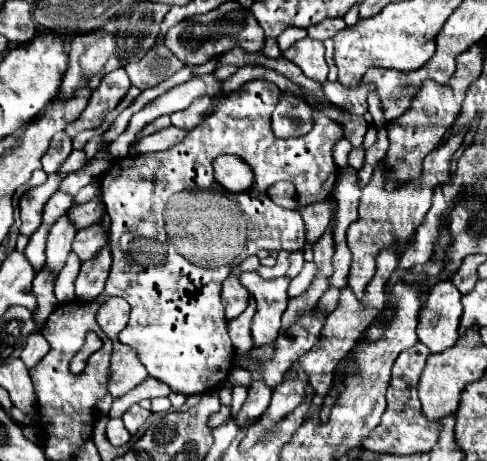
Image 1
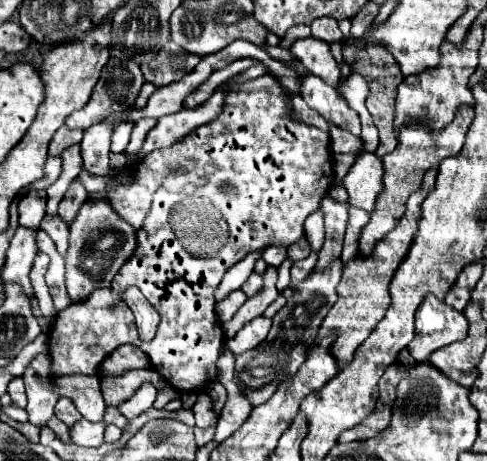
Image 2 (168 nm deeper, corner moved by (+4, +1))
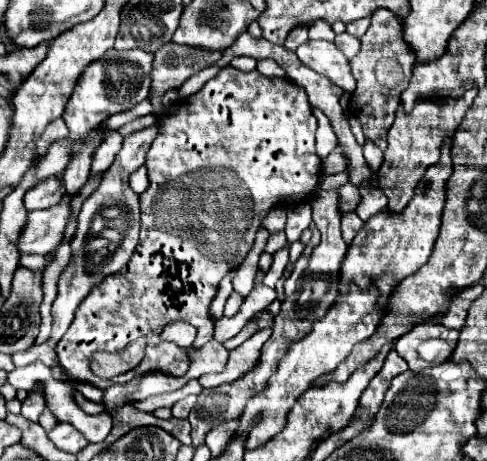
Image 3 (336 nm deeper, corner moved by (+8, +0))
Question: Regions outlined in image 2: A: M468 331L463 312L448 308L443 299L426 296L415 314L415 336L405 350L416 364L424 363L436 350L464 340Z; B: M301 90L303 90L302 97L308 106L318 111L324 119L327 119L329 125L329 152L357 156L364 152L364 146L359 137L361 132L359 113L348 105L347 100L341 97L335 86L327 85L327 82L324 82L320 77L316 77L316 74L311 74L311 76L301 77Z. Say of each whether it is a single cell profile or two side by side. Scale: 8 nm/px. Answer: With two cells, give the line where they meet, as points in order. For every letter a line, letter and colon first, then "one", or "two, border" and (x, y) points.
A: one
B: two, border (327, 120), (332, 120), (342, 128), (358, 136)

